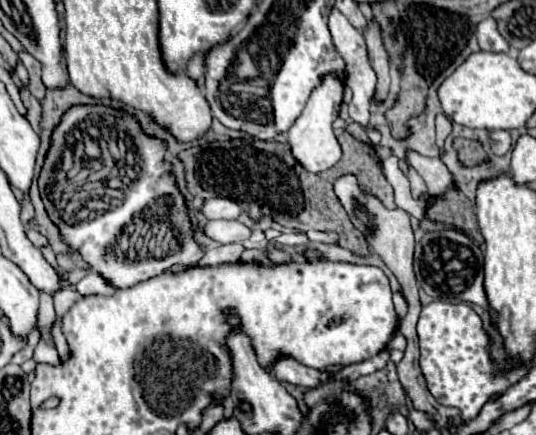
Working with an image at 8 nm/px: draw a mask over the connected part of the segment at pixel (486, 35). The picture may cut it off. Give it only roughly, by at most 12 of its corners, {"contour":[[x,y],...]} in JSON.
{"contour":[[494,18],[478,24],[476,36],[486,52],[508,52]]}

